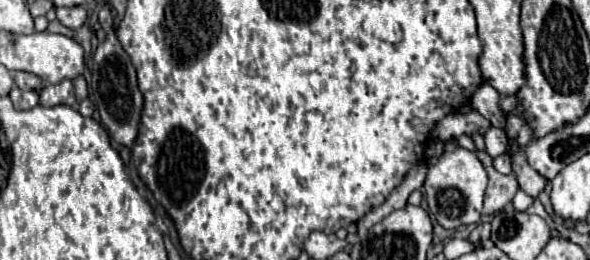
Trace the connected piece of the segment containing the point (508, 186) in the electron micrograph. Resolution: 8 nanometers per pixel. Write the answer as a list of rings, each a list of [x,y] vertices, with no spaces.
[[[478,151],[478,159],[484,163],[486,171],[488,171],[488,189],[486,189],[486,199],[484,199],[484,215],[494,215],[498,211],[502,211],[516,195],[518,191],[518,181],[516,175],[502,175],[492,167],[492,159],[488,153]]]

